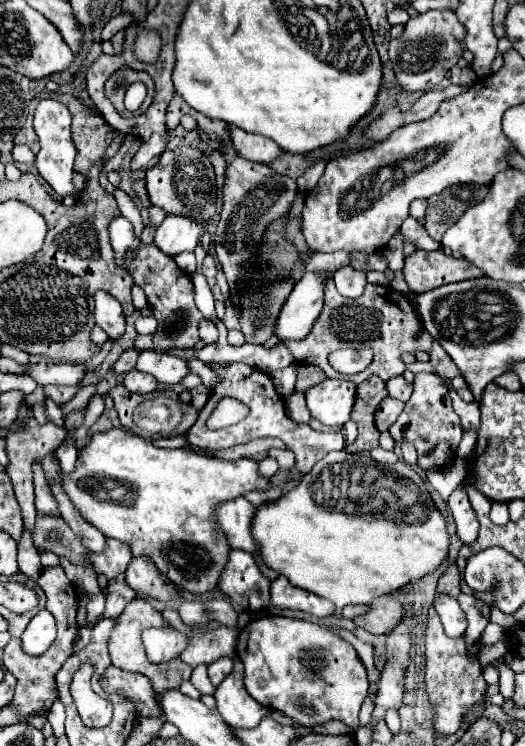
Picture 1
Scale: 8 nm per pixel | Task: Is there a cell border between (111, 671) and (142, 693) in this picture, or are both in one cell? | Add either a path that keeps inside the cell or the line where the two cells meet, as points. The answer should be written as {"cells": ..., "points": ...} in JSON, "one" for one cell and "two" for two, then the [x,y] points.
{"cells":"one","points":[[126,685]]}

